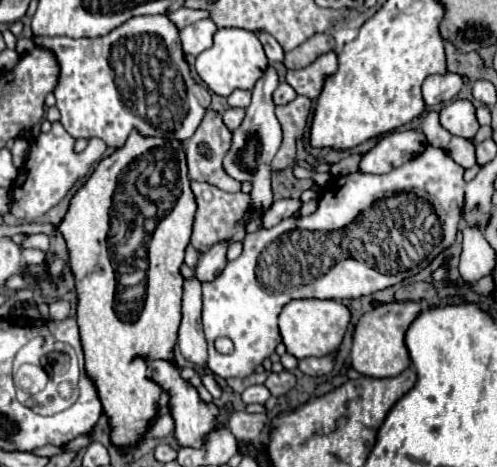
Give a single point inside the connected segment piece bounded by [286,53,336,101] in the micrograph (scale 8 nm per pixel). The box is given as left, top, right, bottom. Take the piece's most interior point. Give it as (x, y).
(308, 81)

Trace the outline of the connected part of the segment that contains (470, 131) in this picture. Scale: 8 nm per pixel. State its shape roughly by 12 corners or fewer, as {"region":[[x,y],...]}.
{"region":[[468,99],[440,109],[440,123],[452,135],[470,139],[478,131]]}

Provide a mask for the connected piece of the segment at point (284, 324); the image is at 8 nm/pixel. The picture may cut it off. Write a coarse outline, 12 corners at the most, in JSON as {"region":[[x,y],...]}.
{"region":[[290,301],[280,333],[296,359],[338,349],[350,323],[340,301]]}

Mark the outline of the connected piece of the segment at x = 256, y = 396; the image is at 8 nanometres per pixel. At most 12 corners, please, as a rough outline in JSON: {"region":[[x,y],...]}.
{"region":[[264,385],[248,387],[244,403],[266,403],[270,397]]}

